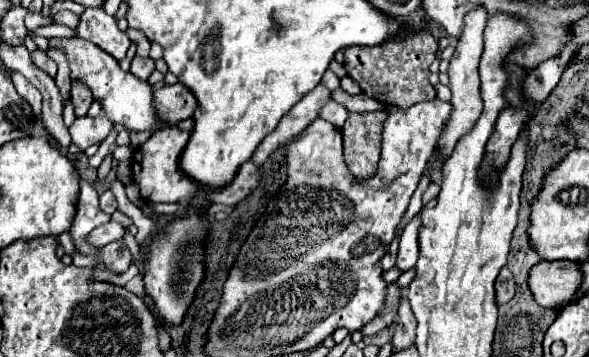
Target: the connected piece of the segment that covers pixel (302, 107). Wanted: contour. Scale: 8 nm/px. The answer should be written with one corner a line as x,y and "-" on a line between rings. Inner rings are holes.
318,83
308,95
304,95
278,123
278,127
256,147
254,155
252,155
252,161
256,165
262,165
268,155
276,149
276,145
280,143
286,143
290,141
292,137
300,135
300,131
304,131
304,127
308,127
308,123
312,123
320,109
332,99
330,91
326,89
324,83

